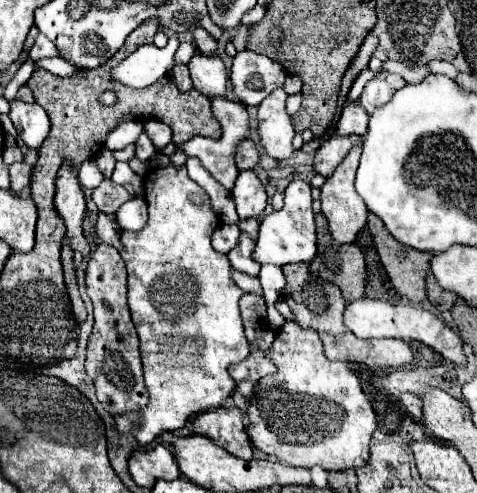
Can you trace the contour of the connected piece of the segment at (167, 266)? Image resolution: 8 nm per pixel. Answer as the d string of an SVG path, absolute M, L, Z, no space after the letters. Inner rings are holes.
M168 164L164 168L152 168L146 174L146 178L144 178L144 198L148 202L148 214L150 214L150 218L148 218L146 226L142 230L138 230L138 232L132 232L132 230L124 230L122 232L124 250L120 254L122 254L122 260L126 262L126 268L128 268L128 306L130 306L132 322L134 322L134 326L138 330L138 338L140 338L140 352L142 352L142 364L144 364L144 380L146 380L146 388L148 388L148 394L150 394L150 404L146 406L144 414L116 416L116 426L118 426L120 434L132 434L136 438L136 442L142 444L142 446L154 442L162 432L172 432L172 430L182 428L190 416L196 416L198 412L222 406L224 400L234 392L234 386L236 386L234 380L228 374L228 366L244 360L250 354L250 344L248 344L248 340L244 336L244 326L242 326L242 318L240 318L240 310L238 310L238 302L244 296L244 292L230 278L230 260L226 258L226 254L218 254L212 248L212 244L210 244L212 232L218 228L220 220L218 220L218 216L210 208L208 194L194 180L188 178L184 166L182 168L174 168L172 164ZM130 422L140 422L142 426L138 428L136 424L130 424Z

